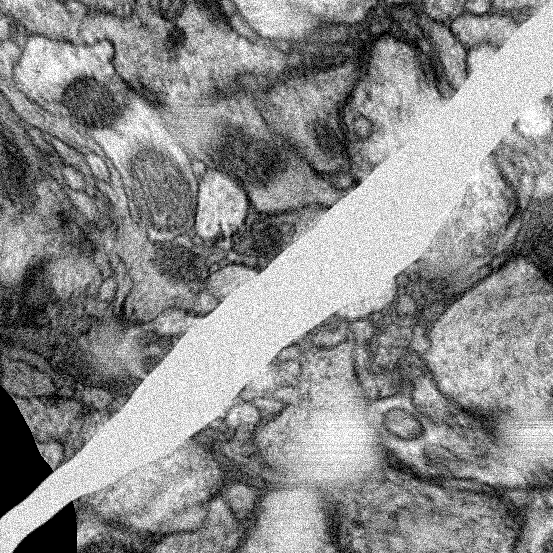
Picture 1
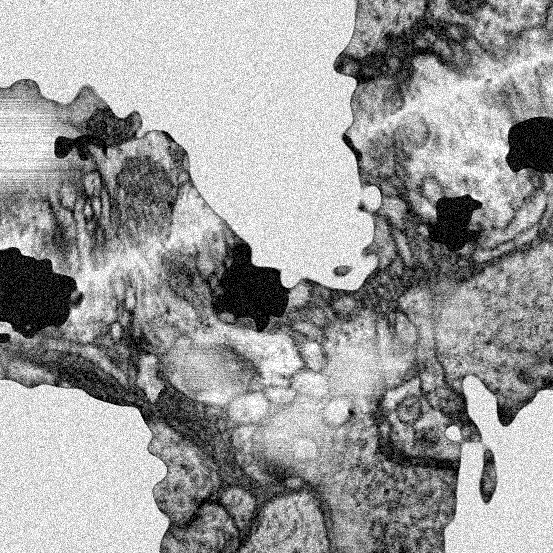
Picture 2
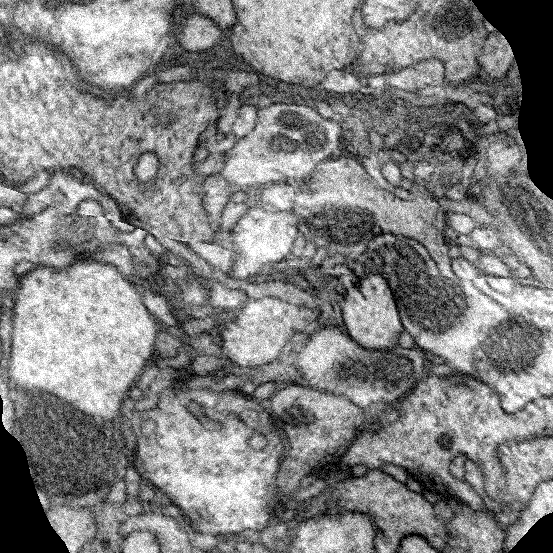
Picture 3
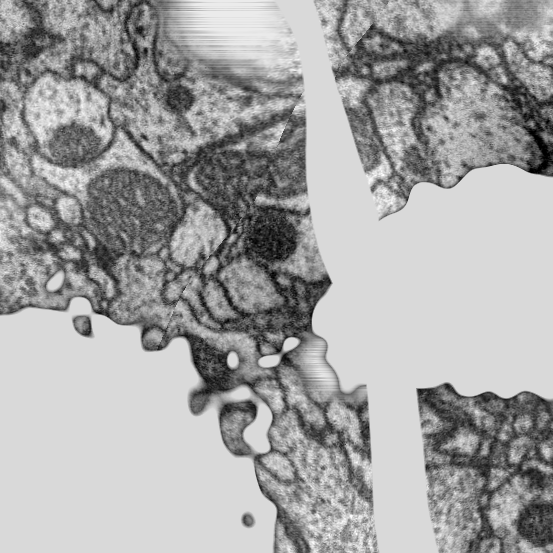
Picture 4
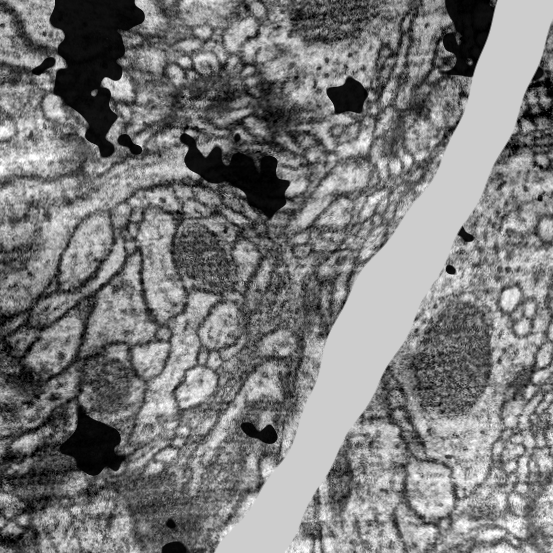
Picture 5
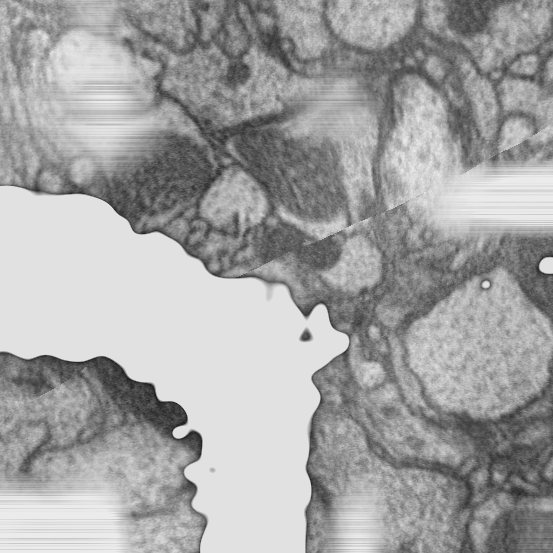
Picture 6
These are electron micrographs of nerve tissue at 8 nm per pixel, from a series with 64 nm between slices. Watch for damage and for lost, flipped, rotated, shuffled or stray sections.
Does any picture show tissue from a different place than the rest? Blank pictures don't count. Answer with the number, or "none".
5

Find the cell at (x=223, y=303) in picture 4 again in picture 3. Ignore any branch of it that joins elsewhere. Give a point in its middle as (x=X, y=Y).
(x=281, y=194)

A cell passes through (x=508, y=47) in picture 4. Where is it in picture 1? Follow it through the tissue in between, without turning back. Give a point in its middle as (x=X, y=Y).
(x=452, y=56)

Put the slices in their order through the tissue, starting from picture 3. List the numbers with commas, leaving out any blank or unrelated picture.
3, 1, 2, 6, 4

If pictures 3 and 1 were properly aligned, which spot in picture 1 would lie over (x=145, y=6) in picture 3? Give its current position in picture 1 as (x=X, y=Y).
(x=268, y=544)

